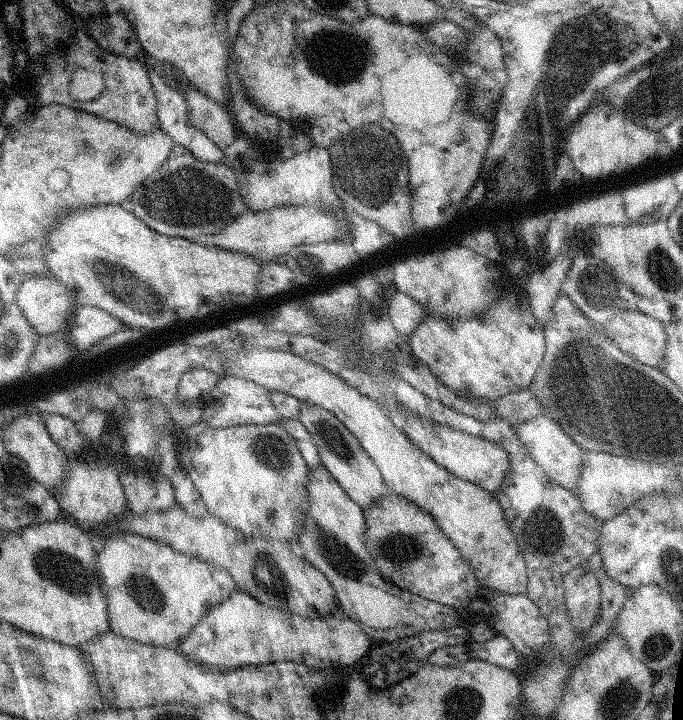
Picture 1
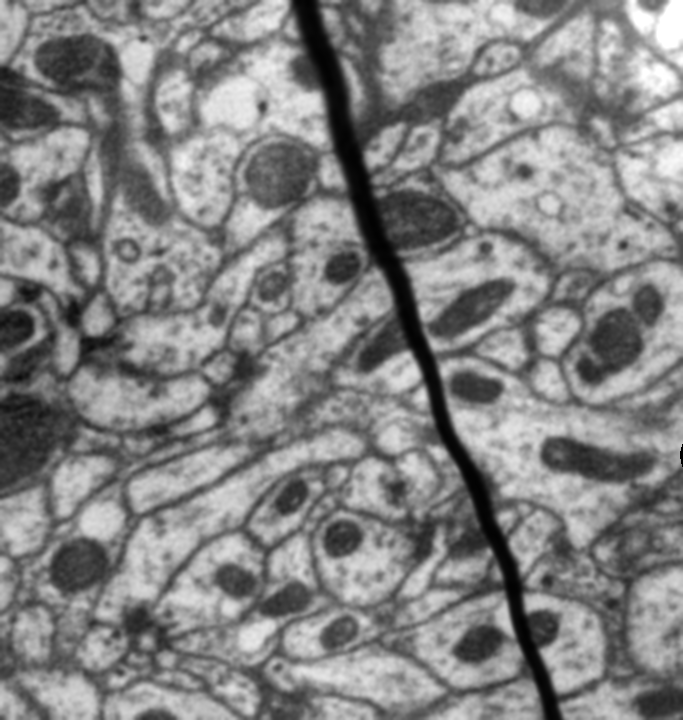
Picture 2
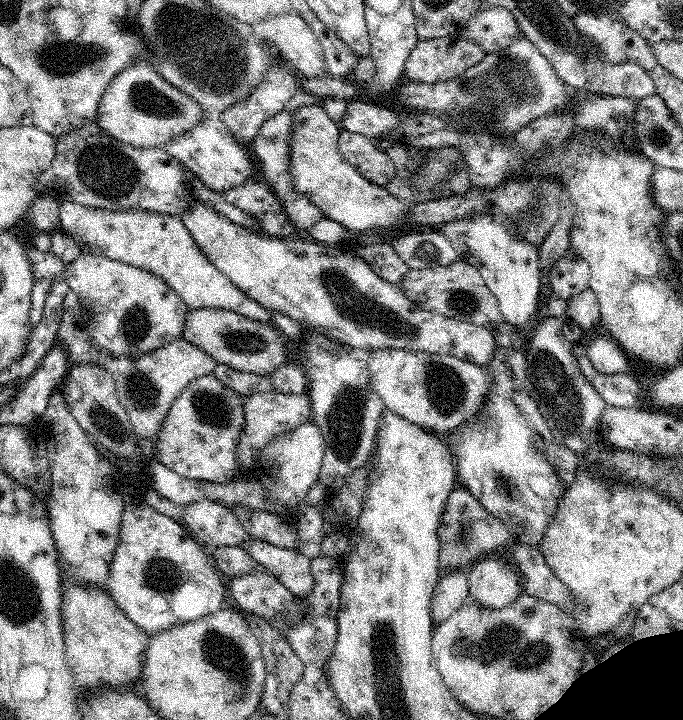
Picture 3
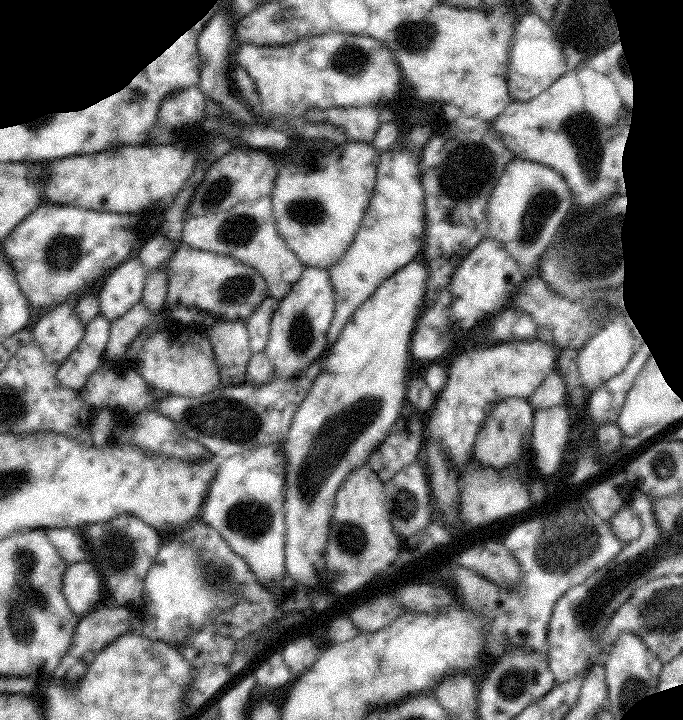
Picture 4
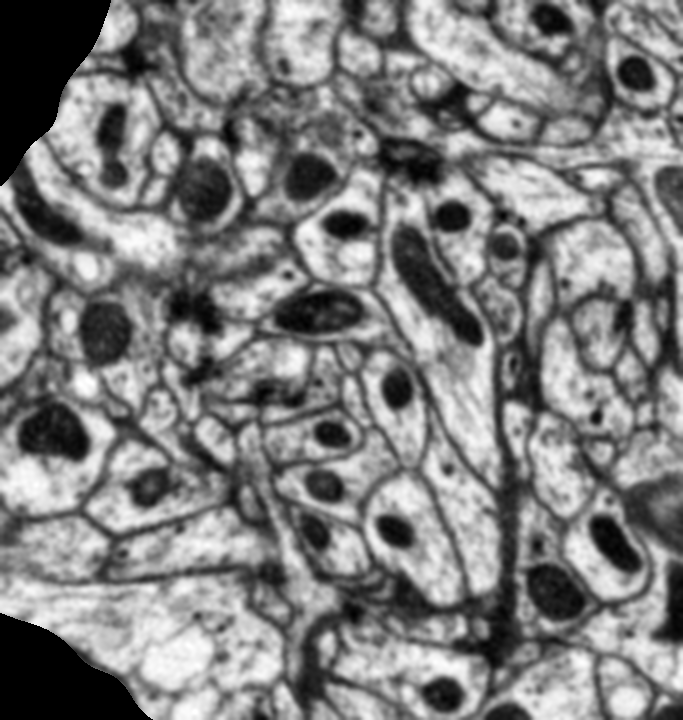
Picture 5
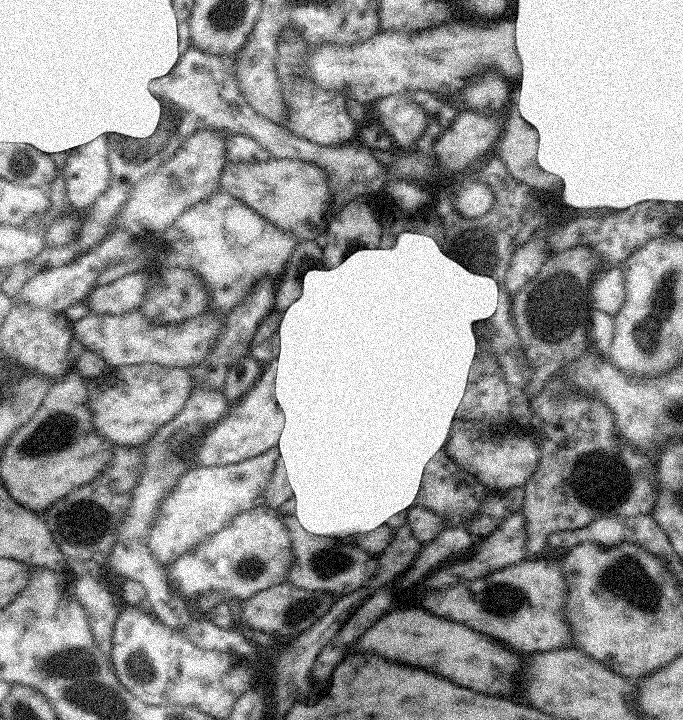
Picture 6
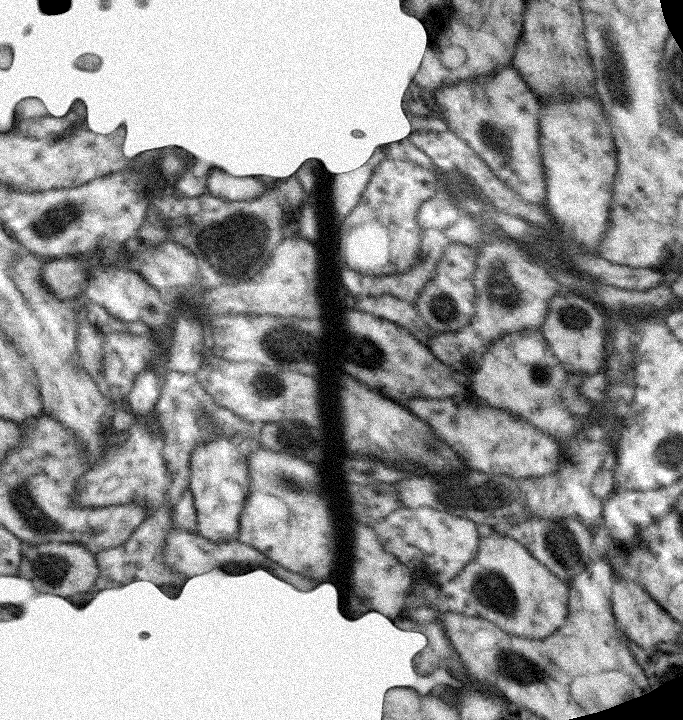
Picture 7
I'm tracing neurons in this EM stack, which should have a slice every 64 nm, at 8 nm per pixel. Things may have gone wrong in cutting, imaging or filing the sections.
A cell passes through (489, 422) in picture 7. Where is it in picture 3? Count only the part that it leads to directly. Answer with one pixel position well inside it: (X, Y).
(160, 244)

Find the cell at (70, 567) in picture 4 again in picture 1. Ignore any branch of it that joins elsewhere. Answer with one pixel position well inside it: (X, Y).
(42, 301)

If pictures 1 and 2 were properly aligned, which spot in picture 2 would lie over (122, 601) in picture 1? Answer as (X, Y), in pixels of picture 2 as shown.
(500, 651)

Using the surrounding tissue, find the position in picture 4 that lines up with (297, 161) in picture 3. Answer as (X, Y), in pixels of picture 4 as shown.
(492, 359)

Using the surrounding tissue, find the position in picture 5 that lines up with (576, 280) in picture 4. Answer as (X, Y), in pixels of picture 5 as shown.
(657, 494)

